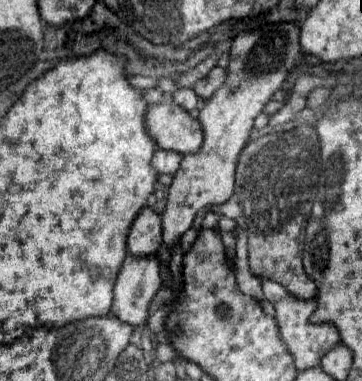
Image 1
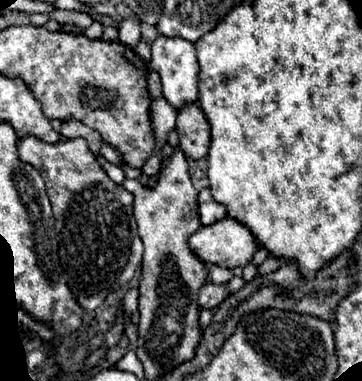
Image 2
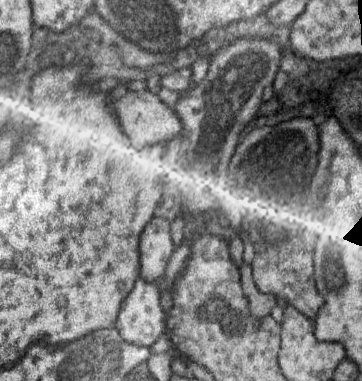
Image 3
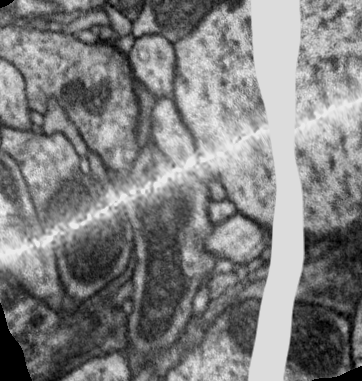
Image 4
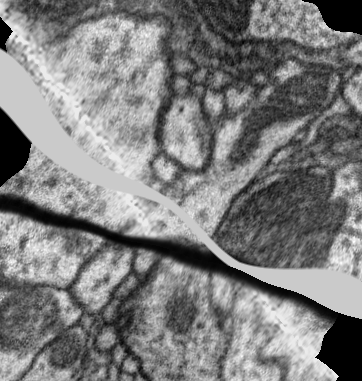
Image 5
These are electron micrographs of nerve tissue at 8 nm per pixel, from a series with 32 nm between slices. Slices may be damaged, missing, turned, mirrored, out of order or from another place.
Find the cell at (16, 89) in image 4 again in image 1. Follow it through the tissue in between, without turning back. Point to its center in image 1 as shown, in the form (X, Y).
(308, 342)

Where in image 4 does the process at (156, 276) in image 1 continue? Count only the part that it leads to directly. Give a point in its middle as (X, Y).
(150, 58)

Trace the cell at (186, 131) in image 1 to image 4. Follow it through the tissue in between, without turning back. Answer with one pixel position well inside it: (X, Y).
(243, 240)

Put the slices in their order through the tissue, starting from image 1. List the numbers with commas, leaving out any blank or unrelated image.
1, 5, 2, 3, 4

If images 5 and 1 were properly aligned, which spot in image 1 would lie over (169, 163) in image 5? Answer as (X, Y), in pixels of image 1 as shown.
(166, 153)

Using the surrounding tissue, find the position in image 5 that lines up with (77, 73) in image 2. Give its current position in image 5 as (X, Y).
(172, 348)

